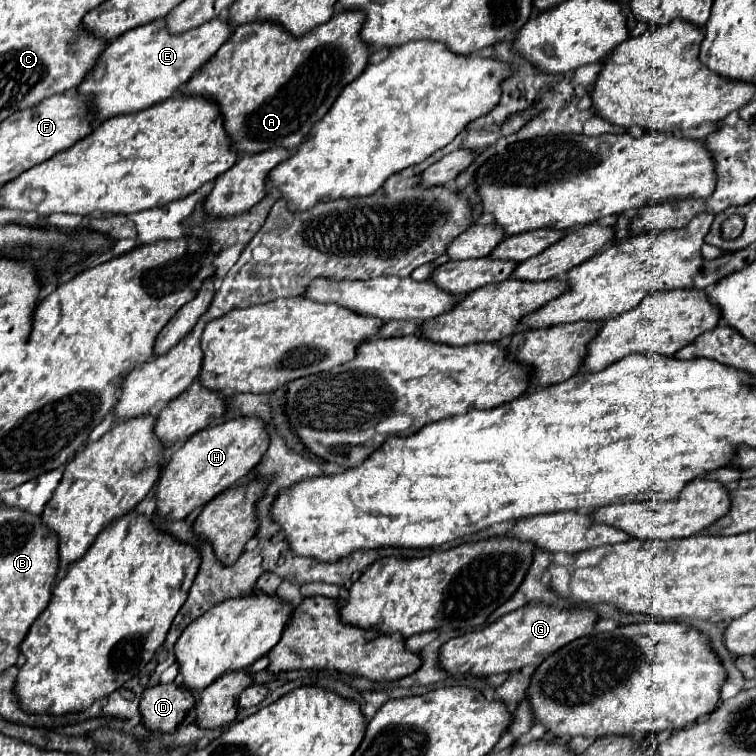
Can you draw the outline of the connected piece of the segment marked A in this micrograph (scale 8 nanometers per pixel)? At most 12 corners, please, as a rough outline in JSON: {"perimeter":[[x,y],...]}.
{"perimeter":[[364,11],[240,25],[184,85],[294,151],[366,69]]}

